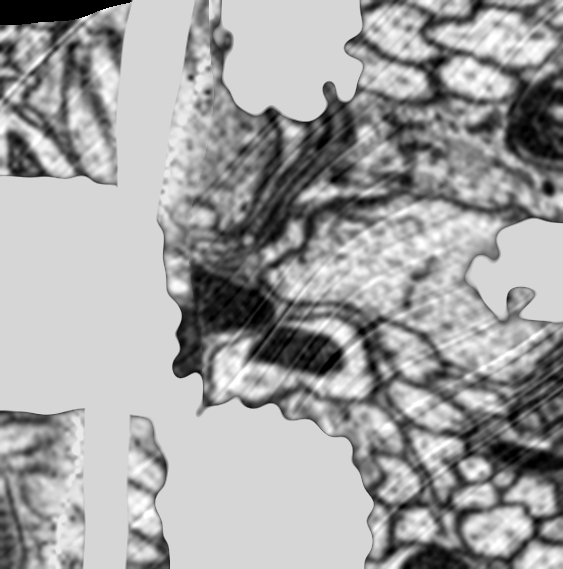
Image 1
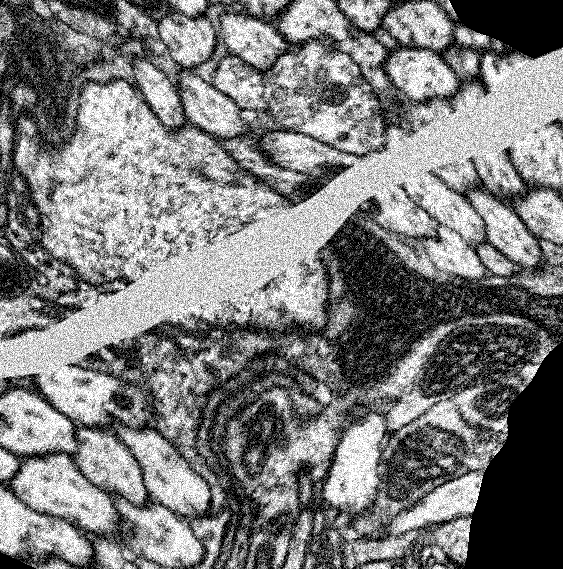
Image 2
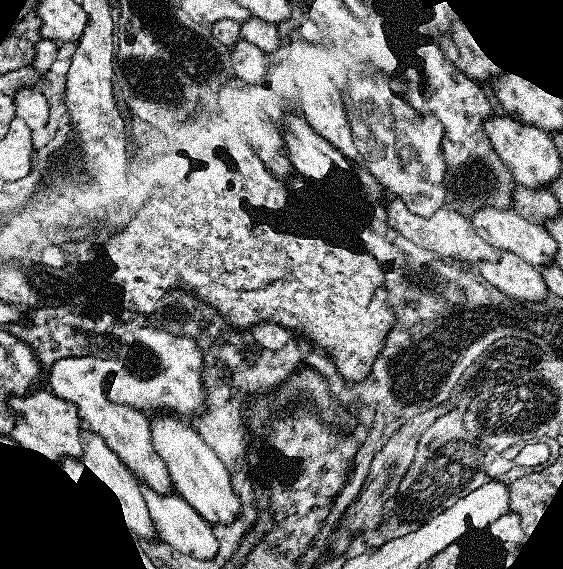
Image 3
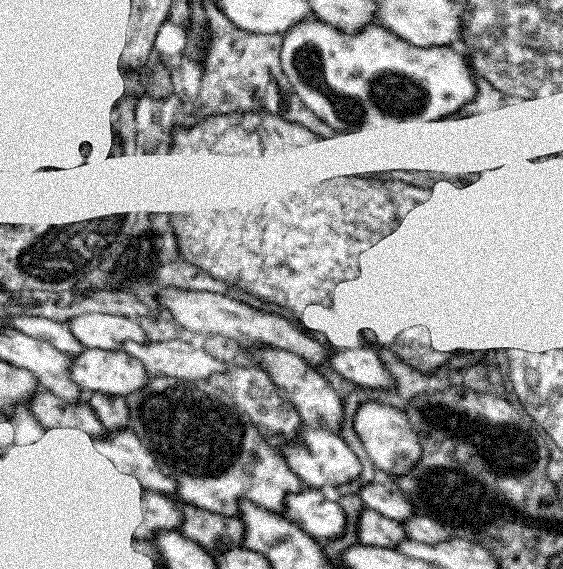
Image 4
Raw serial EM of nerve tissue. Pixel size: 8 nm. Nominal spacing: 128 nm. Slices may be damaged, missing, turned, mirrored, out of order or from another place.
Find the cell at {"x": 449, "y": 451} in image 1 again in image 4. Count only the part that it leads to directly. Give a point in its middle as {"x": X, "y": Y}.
{"x": 390, "y": 443}

